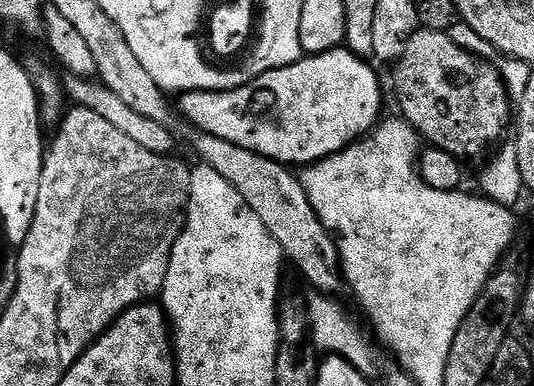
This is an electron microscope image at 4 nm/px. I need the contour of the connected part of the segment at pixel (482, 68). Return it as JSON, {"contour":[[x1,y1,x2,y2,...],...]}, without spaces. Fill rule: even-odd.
{"contour":[[418,28,407,40,400,58,392,67,393,90,397,93,397,102,401,105,400,113,404,121,420,137,422,134,429,146,438,146,458,160,466,160,465,158,477,158,480,154,488,155,489,146,496,147,502,141,500,138,504,136,505,129,508,126,510,129,511,126,511,99,502,71,497,71,491,63,476,58,471,51,464,50,453,36,449,32]]}

